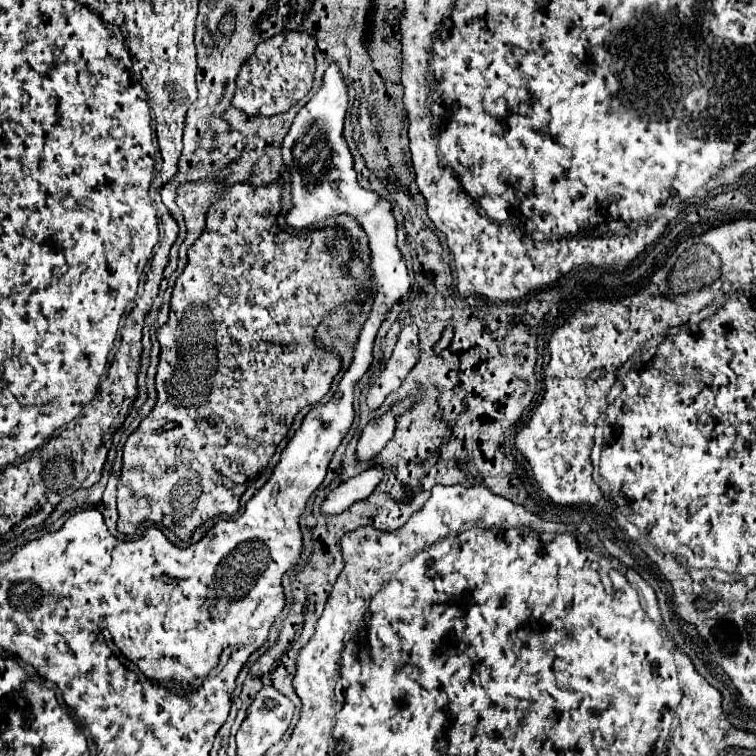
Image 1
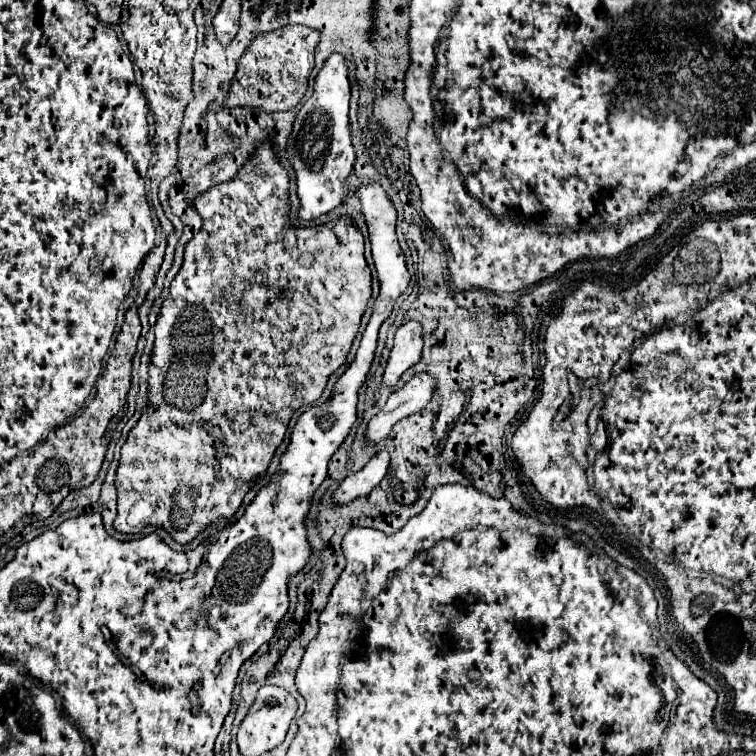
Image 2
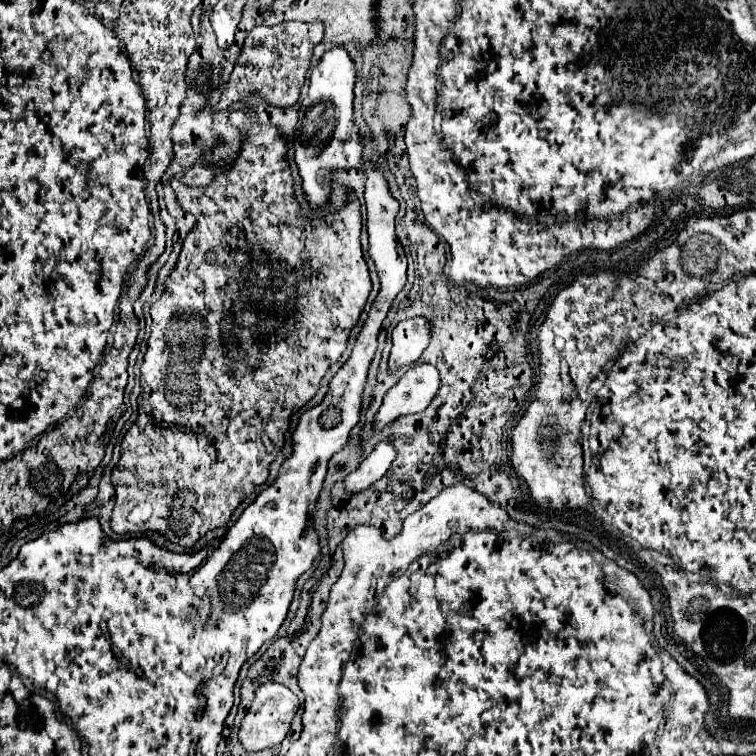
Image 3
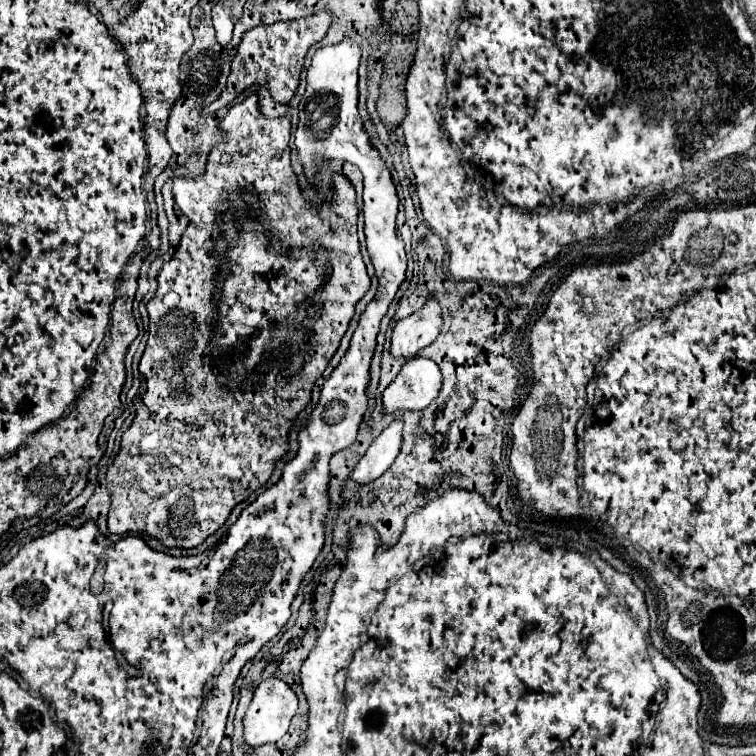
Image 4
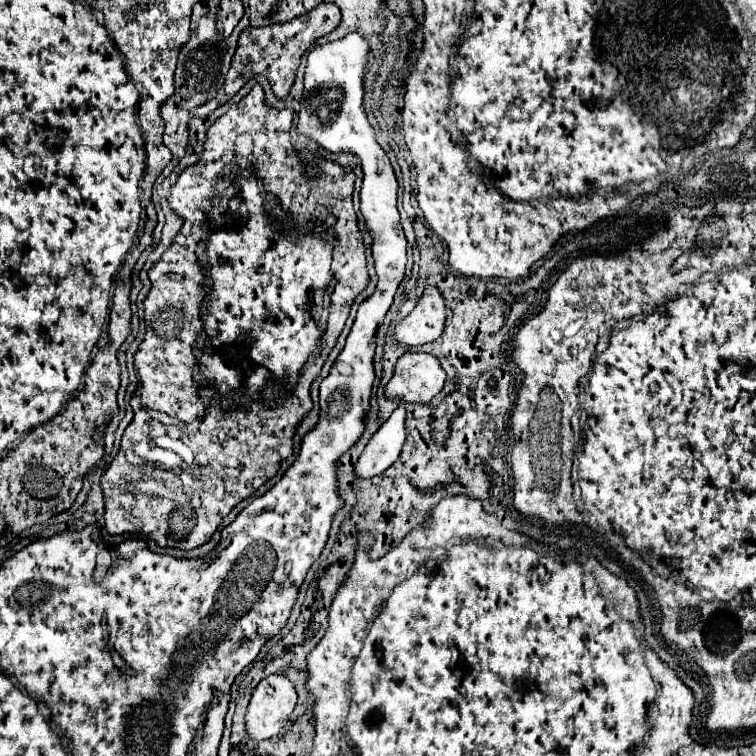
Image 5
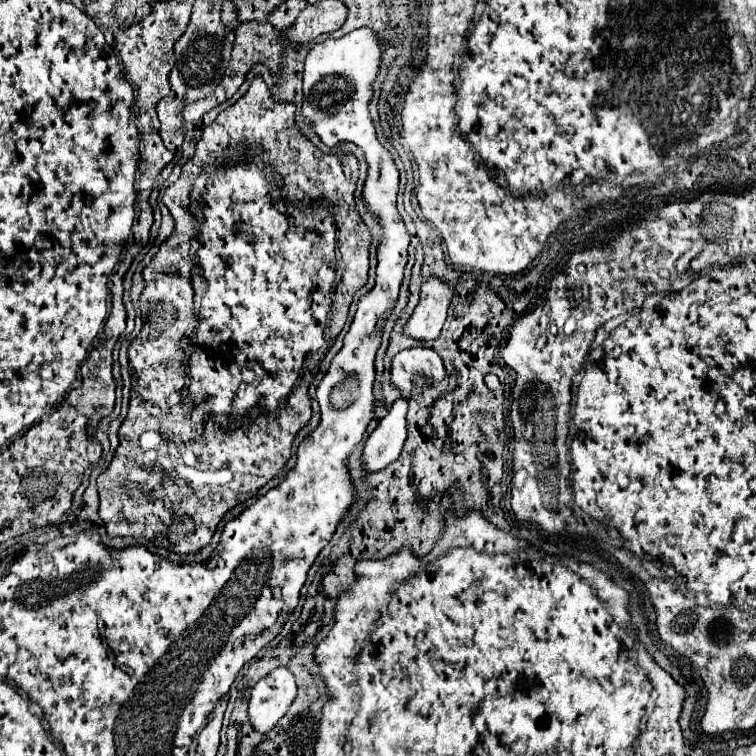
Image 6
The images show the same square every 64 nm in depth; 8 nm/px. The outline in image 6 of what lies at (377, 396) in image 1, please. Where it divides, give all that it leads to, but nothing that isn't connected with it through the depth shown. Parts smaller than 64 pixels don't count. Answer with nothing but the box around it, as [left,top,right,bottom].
[406,276,454,340]

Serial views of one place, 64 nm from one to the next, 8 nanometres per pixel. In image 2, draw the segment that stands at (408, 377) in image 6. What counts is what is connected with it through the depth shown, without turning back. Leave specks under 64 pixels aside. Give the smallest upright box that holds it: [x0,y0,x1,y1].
[366,372,436,444]

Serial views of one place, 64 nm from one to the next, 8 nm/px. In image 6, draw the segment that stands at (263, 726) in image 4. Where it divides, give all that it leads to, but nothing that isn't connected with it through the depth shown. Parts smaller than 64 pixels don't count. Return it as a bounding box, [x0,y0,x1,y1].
[250,668,296,734]

